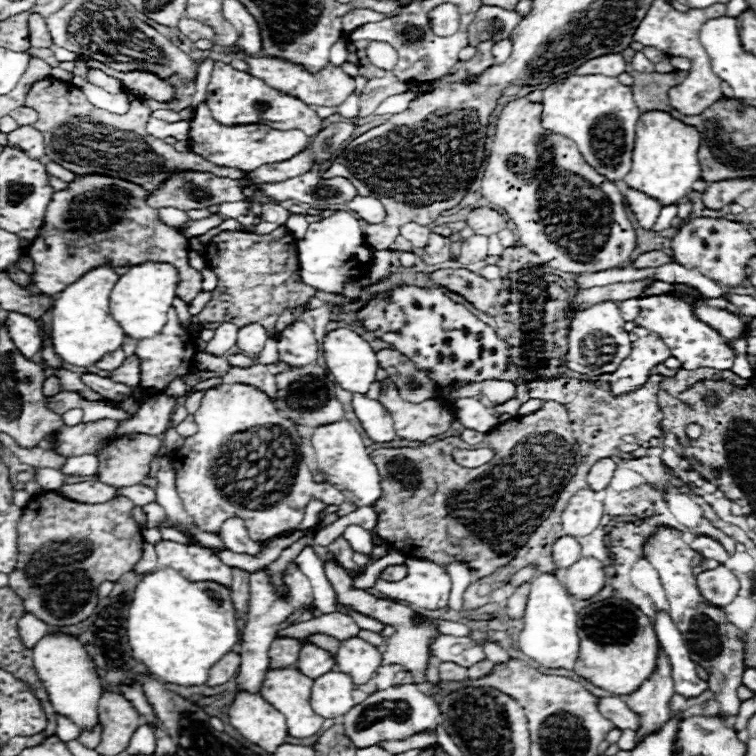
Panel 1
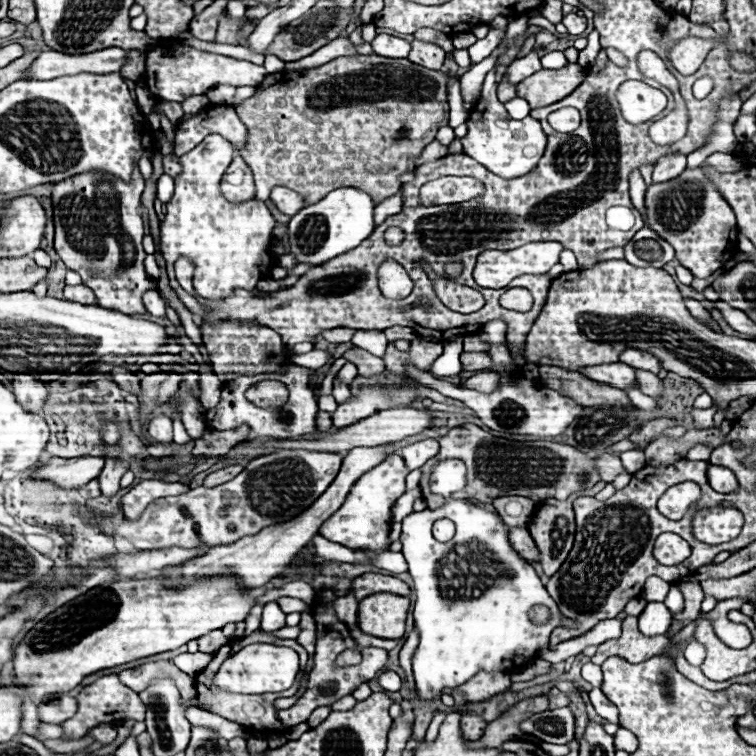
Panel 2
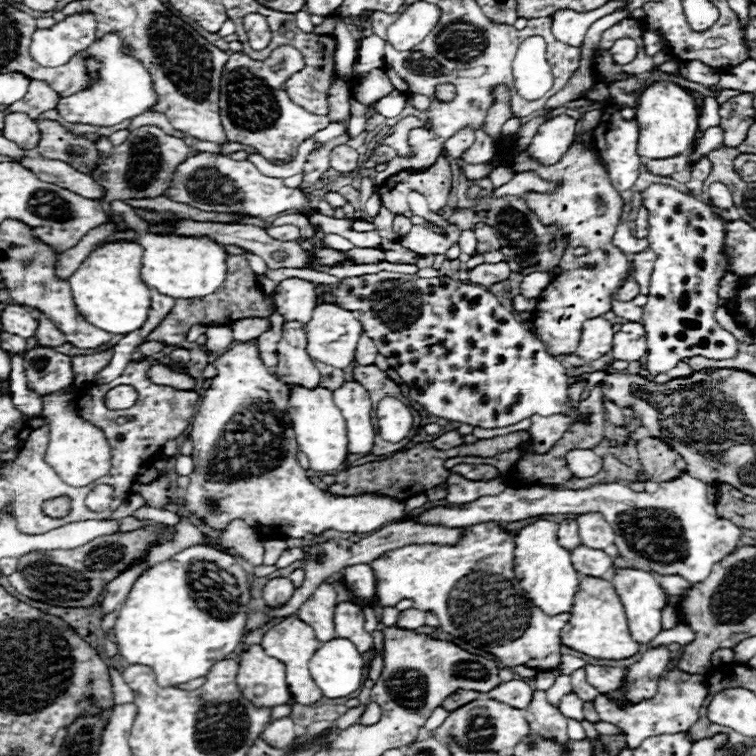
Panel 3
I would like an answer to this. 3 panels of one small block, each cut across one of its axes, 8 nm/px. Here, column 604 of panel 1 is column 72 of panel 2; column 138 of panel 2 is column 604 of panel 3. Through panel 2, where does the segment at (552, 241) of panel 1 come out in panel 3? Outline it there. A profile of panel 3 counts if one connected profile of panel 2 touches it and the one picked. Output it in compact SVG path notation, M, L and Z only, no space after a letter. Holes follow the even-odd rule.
M598 110L586 112L584 120L576 124L576 138L572 150L554 166L536 164L534 160L530 160L526 152L516 156L512 164L514 172L534 170L546 180L562 180L562 186L554 194L524 196L530 208L534 208L534 214L542 218L544 224L556 224L570 234L570 248L564 252L564 258L560 262L560 268L566 268L566 272L562 272L558 280L552 280L548 288L538 296L538 304L532 316L534 332L538 340L544 342L546 352L550 356L568 356L576 350L578 332L582 330L582 324L590 320L590 316L602 316L610 312L610 294L622 286L622 278L630 270L628 256L618 246L612 244L612 236L622 212L622 198L612 188L606 170L594 160L594 154L586 150L580 142L580 134L584 130L592 130L598 122L600 122ZM576 246L586 246L588 256L576 258L572 254ZM588 262L594 262L596 268L586 270L584 264Z

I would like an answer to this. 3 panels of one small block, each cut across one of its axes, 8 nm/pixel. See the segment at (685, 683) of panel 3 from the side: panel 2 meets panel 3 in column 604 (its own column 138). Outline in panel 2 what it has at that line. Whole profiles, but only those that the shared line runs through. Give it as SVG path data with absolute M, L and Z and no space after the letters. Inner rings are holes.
M110 674L110 676L104 676L104 678L98 678L94 684L86 686L78 696L78 712L74 718L66 720L62 724L64 732L68 738L64 740L70 740L70 738L82 738L88 730L100 726L100 724L110 724L110 722L118 722L122 718L132 718L132 720L138 720L142 722L144 720L144 712L146 712L146 706L140 702L138 694L132 692L130 688L126 688L124 684L120 684L118 676L116 674Z

